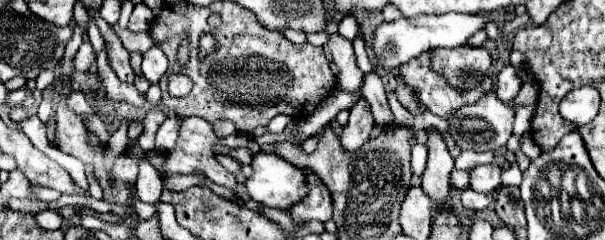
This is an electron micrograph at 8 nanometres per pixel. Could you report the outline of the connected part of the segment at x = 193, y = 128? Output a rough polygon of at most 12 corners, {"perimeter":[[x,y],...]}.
{"perimeter":[[184,117],[160,177],[196,169],[228,189],[236,177],[216,159],[212,125]]}

